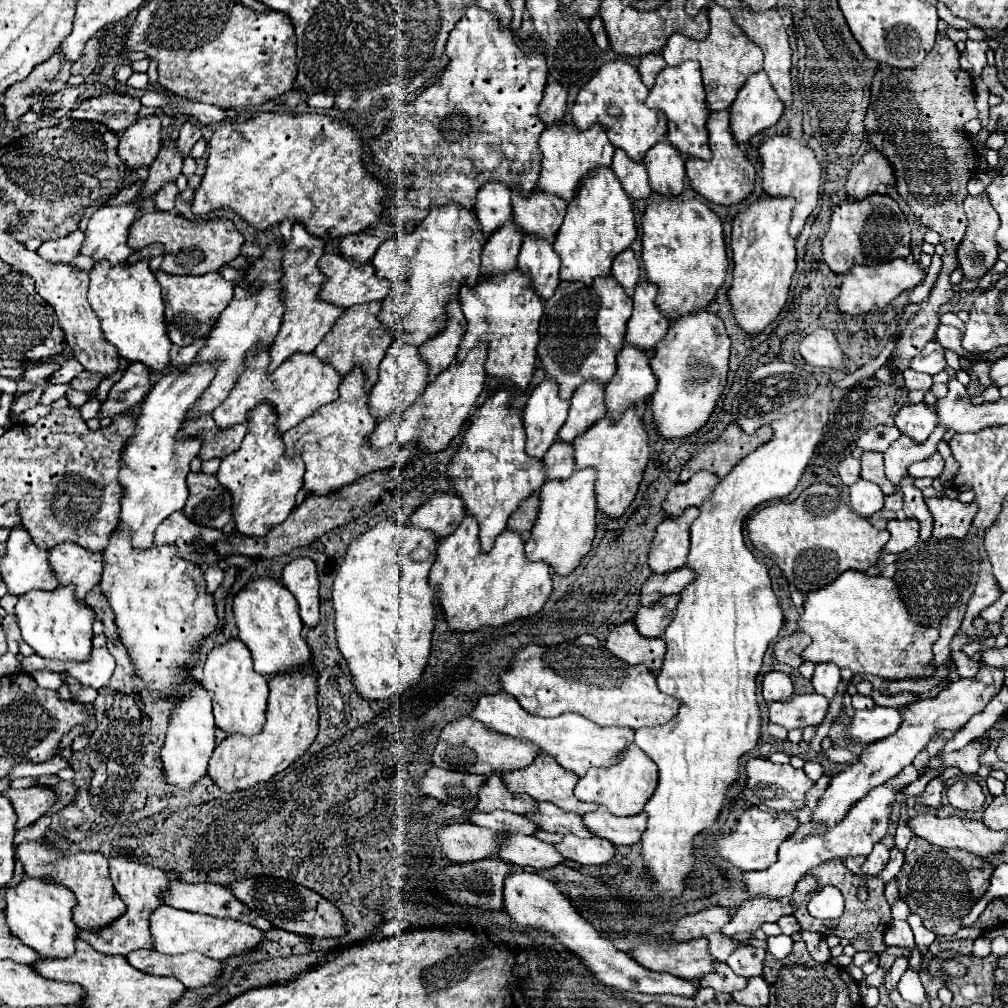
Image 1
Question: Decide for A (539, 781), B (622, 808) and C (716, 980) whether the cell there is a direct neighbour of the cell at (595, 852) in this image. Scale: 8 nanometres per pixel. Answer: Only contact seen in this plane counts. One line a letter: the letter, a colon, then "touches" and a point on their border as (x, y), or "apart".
A: apart
B: apart
C: apart

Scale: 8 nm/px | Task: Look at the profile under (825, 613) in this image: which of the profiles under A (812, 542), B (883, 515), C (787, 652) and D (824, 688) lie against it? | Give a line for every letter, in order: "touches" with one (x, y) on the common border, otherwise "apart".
A: touches (835, 579)
B: apart
C: touches (808, 643)
D: touches (830, 662)

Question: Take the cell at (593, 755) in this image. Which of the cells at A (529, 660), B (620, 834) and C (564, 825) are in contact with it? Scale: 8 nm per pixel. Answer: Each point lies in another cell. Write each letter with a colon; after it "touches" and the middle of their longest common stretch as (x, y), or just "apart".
A: touches (564, 713)
B: apart
C: apart

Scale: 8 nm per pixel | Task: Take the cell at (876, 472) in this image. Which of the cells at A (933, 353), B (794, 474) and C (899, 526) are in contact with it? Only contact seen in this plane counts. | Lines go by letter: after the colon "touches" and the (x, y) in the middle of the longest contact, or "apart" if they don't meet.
A: apart
B: apart
C: apart

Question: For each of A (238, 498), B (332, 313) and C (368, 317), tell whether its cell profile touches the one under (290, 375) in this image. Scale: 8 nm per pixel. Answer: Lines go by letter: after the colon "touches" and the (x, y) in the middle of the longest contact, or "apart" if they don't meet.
A: touches (273, 409)
B: touches (283, 362)
C: touches (328, 364)

